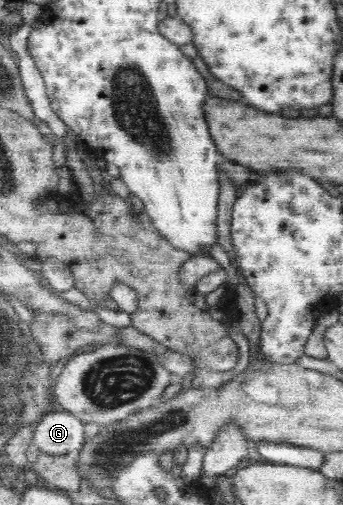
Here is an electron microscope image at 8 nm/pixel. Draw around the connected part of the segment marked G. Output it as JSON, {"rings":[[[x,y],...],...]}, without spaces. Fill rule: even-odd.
{"rings":[[[55,408],[35,425],[33,443],[48,455],[69,455],[83,447],[87,427],[69,411]]]}

